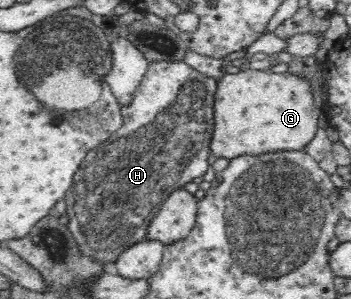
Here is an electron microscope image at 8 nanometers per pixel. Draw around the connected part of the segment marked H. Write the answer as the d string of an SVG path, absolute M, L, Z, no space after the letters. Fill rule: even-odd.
M163 59L148 64L133 103L121 110L123 125L120 130L109 141L89 152L73 180L73 200L66 204L68 228L75 236L83 256L93 256L99 262L115 262L119 254L130 245L146 239L152 216L157 214L166 196L173 189L184 187L190 181L203 182L202 178L210 168L215 90L218 81L226 72L229 72L229 64L221 63L214 75L205 75L187 64L184 59Z

